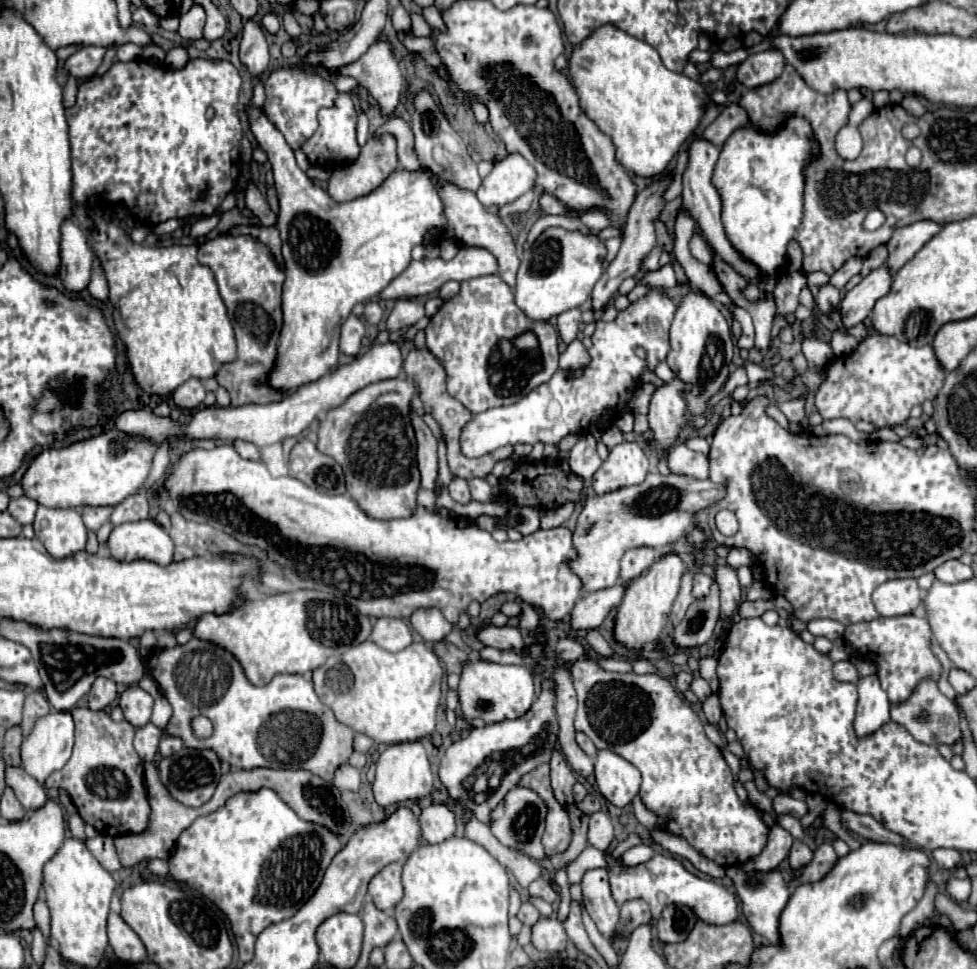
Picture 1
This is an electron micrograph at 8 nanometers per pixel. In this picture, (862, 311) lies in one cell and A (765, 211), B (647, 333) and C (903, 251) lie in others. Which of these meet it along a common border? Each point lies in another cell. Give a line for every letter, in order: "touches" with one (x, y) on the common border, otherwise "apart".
A: apart
B: apart
C: touches (889, 268)

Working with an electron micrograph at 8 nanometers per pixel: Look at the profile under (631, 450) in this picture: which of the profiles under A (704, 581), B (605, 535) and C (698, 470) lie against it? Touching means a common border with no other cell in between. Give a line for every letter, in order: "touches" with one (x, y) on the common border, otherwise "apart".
A: apart
B: touches (622, 486)
C: apart

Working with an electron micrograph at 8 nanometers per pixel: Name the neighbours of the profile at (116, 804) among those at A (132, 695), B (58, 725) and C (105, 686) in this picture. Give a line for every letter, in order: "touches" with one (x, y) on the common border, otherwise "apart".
A: touches (130, 723)
B: touches (71, 751)
C: touches (94, 710)

